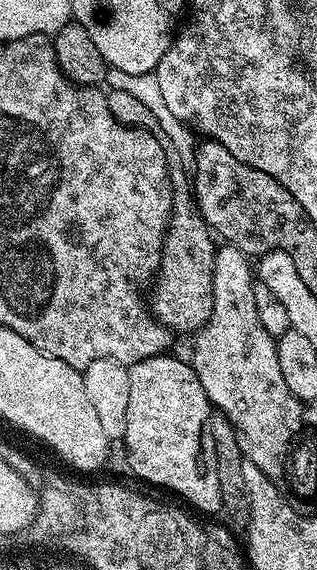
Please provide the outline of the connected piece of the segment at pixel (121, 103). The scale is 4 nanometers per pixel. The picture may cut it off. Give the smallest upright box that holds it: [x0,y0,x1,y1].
[107,87,216,335]

